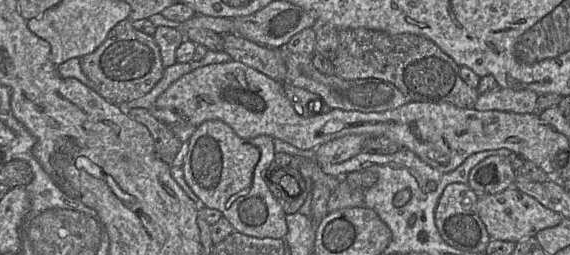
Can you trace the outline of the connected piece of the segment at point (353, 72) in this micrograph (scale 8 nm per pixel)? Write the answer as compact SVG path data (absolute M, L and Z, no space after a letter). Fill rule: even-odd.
M366 28L338 30L339 45L332 61L340 78L378 78L394 84L411 102L451 103L474 108L479 96L460 76L459 66L430 39L416 34L389 34Z

